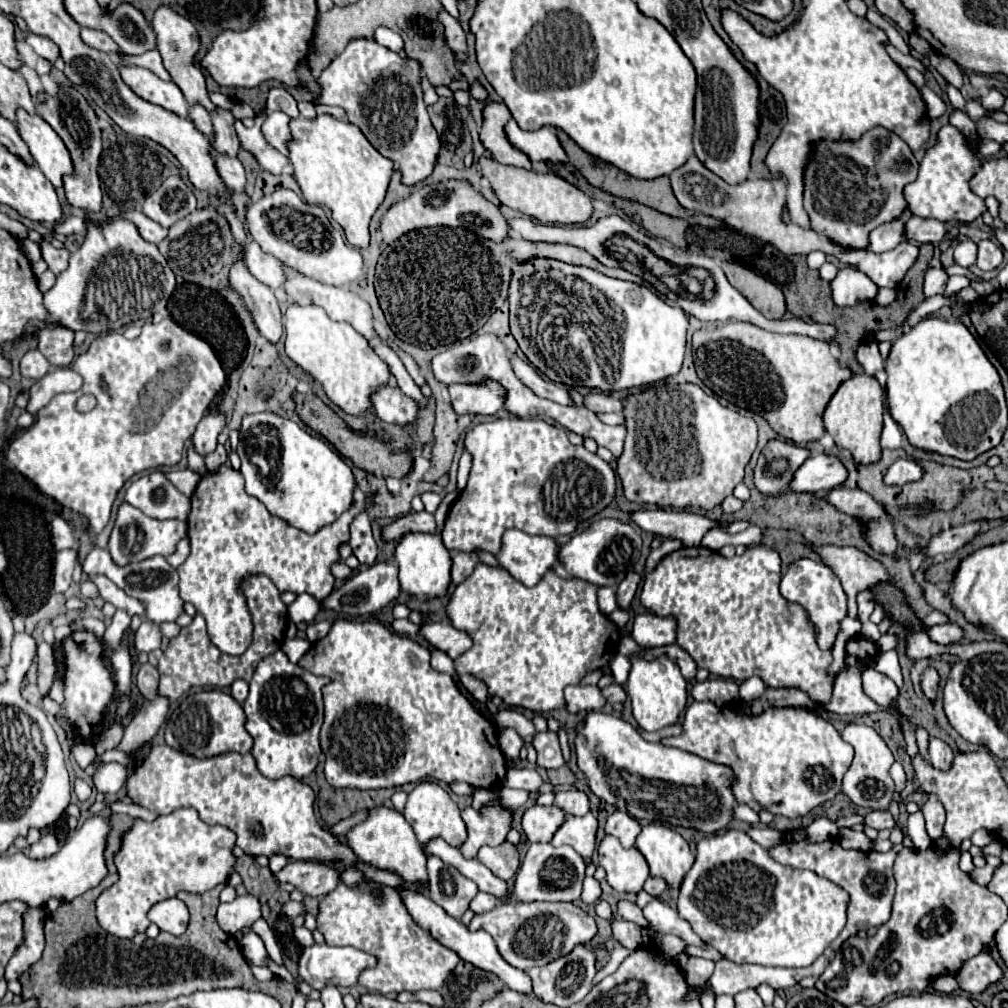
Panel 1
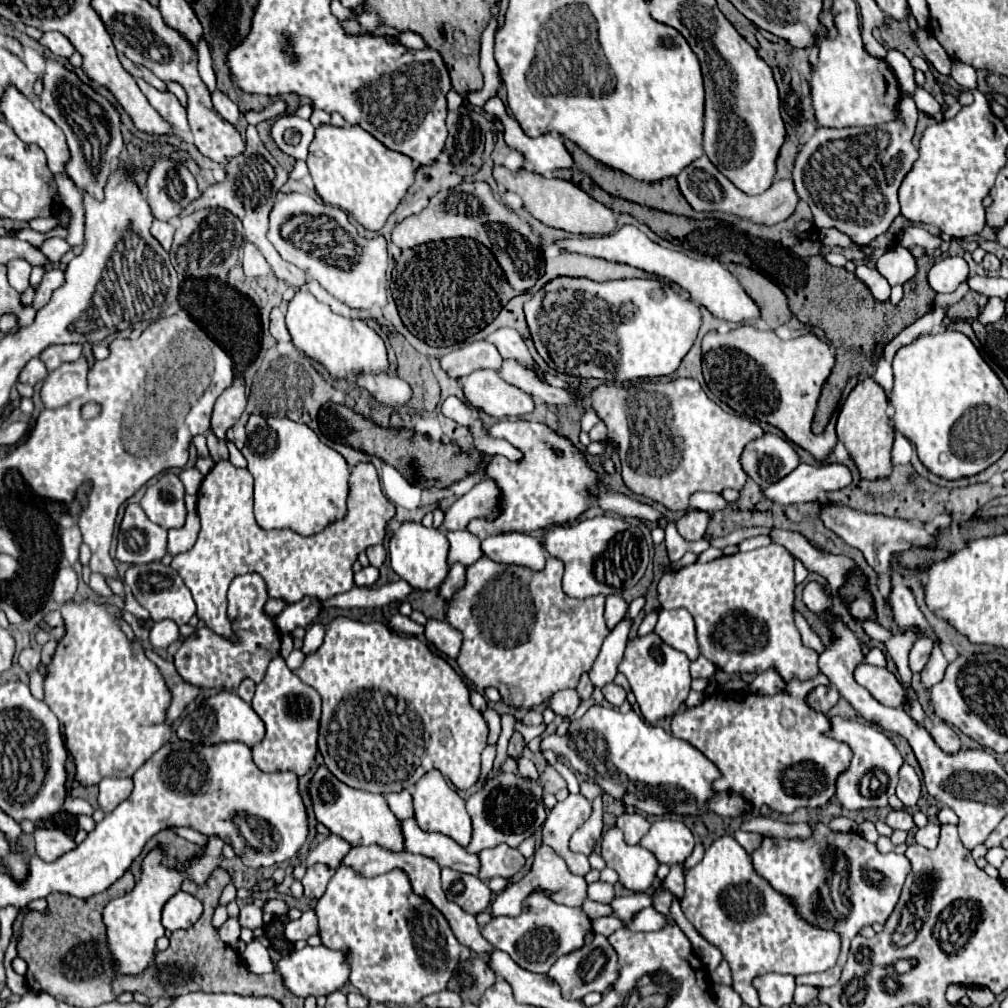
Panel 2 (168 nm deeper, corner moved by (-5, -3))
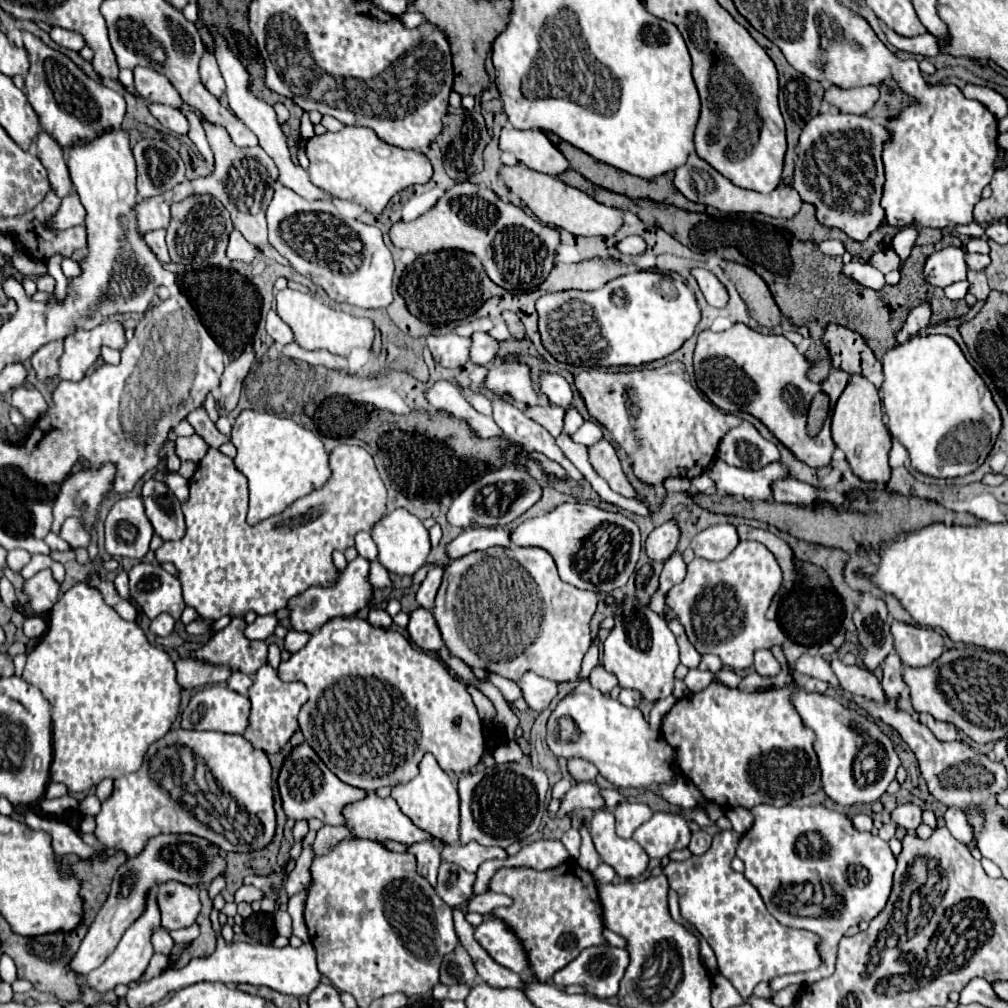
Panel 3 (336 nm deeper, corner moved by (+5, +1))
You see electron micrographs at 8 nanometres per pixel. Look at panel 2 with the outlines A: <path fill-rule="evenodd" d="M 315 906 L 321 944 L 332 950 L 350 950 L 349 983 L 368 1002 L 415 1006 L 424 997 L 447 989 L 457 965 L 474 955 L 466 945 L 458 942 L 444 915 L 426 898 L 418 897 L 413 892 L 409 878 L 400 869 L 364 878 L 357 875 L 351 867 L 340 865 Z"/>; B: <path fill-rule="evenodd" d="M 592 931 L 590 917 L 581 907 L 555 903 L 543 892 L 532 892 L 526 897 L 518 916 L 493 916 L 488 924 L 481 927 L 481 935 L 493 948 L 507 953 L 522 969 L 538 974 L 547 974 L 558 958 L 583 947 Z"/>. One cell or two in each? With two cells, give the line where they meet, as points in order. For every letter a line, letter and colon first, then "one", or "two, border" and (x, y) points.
A: one
B: one

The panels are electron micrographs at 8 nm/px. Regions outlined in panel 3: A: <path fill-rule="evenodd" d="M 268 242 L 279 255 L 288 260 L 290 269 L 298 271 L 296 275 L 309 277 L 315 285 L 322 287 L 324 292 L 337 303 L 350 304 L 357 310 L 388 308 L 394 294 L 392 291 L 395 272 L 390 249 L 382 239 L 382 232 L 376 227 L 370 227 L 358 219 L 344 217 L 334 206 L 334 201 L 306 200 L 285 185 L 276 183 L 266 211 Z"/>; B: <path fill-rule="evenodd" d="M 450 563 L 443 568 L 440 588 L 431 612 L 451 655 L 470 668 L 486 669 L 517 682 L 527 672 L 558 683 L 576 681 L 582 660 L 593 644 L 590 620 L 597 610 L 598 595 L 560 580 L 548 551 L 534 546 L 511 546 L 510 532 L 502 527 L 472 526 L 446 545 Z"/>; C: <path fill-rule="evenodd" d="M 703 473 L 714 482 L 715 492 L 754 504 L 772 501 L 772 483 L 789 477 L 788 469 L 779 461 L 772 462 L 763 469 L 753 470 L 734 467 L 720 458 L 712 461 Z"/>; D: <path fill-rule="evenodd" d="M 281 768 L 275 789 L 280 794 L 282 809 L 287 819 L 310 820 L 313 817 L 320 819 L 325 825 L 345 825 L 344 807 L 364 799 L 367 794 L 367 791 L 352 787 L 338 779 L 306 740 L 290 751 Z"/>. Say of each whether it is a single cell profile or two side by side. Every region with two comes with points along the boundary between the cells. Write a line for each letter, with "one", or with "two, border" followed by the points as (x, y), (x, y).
A: one
B: two, border (510, 546), (496, 545), (484, 550), (474, 550), (450, 560)
C: one
D: one

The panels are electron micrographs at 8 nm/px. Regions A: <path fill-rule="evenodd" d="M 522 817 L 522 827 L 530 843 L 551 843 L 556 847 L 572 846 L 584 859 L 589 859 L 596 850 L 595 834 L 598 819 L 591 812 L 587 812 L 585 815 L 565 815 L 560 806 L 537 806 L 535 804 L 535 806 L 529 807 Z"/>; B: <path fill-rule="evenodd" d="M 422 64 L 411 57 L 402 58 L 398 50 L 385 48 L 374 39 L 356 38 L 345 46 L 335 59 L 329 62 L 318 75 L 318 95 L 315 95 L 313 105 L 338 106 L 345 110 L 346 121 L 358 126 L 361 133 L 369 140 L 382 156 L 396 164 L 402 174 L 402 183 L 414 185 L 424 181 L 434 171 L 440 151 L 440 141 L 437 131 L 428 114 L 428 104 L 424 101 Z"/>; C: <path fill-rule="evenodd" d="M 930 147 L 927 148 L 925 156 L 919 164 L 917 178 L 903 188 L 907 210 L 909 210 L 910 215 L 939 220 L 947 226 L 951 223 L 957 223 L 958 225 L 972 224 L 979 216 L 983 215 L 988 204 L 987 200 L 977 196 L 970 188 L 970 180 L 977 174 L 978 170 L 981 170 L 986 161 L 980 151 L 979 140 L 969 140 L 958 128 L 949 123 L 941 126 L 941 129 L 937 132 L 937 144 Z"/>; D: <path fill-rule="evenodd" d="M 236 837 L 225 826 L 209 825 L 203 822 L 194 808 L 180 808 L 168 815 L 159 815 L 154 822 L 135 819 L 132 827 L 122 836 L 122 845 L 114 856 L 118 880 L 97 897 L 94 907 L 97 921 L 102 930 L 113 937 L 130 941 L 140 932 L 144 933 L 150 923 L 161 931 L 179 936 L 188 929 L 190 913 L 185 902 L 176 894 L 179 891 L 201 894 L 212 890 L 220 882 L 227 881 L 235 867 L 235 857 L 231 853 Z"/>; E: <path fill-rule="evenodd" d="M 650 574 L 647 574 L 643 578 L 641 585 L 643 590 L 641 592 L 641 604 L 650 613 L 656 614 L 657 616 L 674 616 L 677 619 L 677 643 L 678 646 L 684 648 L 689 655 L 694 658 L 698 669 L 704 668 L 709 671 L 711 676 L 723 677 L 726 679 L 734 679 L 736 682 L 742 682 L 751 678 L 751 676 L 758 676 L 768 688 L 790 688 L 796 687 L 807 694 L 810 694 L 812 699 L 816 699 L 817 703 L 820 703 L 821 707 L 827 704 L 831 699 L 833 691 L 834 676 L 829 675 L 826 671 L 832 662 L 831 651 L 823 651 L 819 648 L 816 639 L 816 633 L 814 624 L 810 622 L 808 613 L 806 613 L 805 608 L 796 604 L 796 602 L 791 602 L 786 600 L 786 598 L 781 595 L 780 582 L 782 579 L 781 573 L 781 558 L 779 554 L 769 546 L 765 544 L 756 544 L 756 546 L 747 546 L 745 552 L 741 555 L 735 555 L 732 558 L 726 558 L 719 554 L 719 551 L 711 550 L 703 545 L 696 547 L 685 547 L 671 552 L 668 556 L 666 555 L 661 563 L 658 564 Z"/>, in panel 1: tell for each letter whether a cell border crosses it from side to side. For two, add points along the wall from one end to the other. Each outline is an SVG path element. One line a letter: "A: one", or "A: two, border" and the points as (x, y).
A: two, border (566, 815), (557, 829), (550, 842)
B: one
C: one
D: two, border (175, 897), (168, 897), (157, 901), (148, 910), (147, 917), (150, 922)
E: one

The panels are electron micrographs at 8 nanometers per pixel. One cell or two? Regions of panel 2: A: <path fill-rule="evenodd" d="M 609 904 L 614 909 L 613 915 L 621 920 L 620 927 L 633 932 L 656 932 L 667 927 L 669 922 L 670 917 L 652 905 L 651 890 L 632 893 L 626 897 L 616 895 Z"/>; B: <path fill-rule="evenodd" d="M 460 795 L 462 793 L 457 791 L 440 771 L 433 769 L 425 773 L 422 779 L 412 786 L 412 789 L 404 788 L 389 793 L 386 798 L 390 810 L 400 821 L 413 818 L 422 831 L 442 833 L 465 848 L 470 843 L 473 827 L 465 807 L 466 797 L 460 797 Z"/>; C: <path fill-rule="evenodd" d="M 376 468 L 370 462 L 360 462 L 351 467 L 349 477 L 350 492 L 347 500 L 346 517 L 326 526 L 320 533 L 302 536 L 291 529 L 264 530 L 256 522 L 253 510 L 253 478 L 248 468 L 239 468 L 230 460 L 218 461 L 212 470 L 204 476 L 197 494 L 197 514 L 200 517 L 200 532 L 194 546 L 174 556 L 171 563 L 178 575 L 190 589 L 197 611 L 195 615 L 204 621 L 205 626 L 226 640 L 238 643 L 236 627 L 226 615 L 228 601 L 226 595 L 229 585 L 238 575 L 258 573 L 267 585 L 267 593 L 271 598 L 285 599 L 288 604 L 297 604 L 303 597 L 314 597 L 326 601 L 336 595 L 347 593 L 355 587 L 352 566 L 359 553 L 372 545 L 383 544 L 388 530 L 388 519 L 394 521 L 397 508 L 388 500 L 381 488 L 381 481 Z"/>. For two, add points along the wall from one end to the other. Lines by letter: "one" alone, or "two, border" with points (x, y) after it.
A: two, border (652, 905), (643, 908), (631, 921), (621, 921)
B: two, border (412, 789), (412, 803), (413, 817)
C: one

